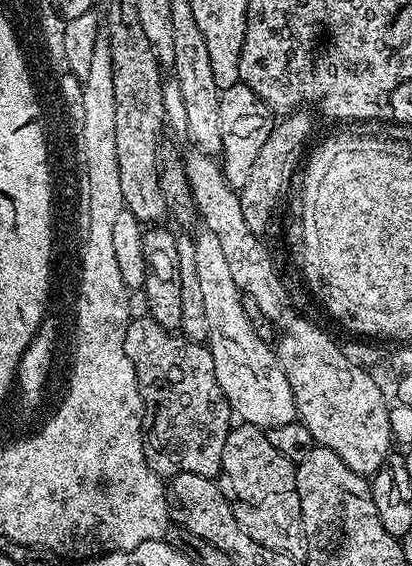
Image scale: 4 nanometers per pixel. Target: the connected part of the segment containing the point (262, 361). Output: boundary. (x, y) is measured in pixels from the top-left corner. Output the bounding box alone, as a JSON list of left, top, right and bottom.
[193,227,296,431]

